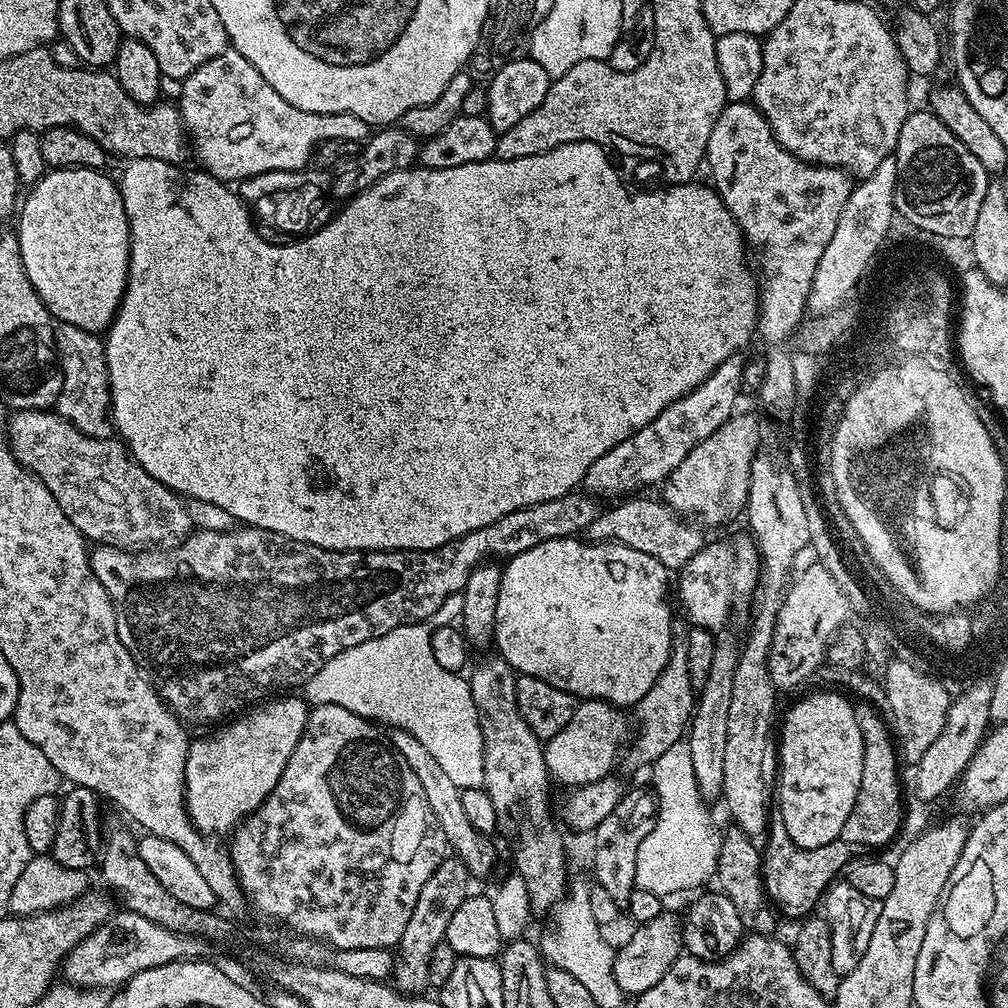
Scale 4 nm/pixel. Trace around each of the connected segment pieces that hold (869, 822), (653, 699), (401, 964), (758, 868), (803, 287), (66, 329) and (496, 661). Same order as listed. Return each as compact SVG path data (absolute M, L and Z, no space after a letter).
M876 708L871 712L864 712L864 720L858 720L858 726L862 724L864 724L862 731L862 742L864 743L862 782L858 790L858 798L854 802L856 812L850 810L852 824L846 824L844 830L849 837L864 844L868 850L880 850L876 848L890 843L899 834L900 819L904 816L904 804L900 801L901 761L898 759L898 748L894 743L889 721Z
M676 622L672 625L672 657L666 662L662 674L646 690L646 694L634 706L636 720L640 723L640 733L631 741L632 760L636 764L651 765L670 746L681 743L685 739L686 733L690 727L692 713L694 711L694 685L690 678L690 666L686 658L686 639L680 638L685 635L686 628L683 623Z
M455 858L444 859L438 870L434 870L434 874L426 878L426 886L422 886L418 902L414 902L414 914L410 914L406 930L402 930L402 938L394 956L391 979L399 991L405 994L420 994L423 993L420 992L423 988L429 987L428 971L434 946L444 943L446 926L450 926L450 917L470 894L468 880L470 881L468 867Z
M732 826L729 832L723 833L720 841L720 853L716 863L714 877L719 891L723 892L730 902L734 902L734 910L738 910L738 918L742 918L742 926L757 936L771 936L777 930L777 909L774 907L768 894L765 892L764 877L762 875L762 852L756 844L757 841L747 836L742 829Z
M729 102L724 105L714 130L710 130L710 142L706 146L706 172L712 175L711 183L722 202L735 218L736 225L747 247L756 251L758 268L758 291L760 293L759 339L768 344L784 344L793 339L806 316L808 295L814 282L814 270L830 242L834 238L834 226L846 198L850 198L854 180L845 169L831 168L825 164L808 164L790 154L780 145L770 130L770 122L752 102Z
M57 323L54 328L56 358L60 361L60 372L64 375L62 390L54 411L87 436L100 436L100 423L110 416L112 395L108 389L108 367L103 339L97 333L87 332L78 326Z
M499 654L491 655L471 665L472 676L468 680L484 743L484 788L494 802L497 825L516 835L514 872L526 882L533 913L548 914L560 904L569 888L564 840L552 821L552 808L548 805L550 773L544 761L544 744L526 726L522 710L518 710L516 669Z

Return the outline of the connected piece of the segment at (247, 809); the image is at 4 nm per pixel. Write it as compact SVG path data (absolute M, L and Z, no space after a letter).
M280 694L265 699L225 723L221 732L212 732L189 743L184 807L193 826L205 836L227 837L278 786L278 778L282 778L282 770L286 770L286 762L294 754L294 746L298 746L298 738L302 738L308 721L309 705L297 696Z

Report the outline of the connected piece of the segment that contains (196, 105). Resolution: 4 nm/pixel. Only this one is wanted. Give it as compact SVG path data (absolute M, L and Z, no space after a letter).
M231 46L224 49L218 58L210 58L194 74L190 74L179 85L180 100L178 107L184 120L184 130L190 141L191 151L200 159L199 167L217 176L225 182L239 182L254 174L262 174L270 170L290 170L298 172L307 169L313 159L316 147L327 140L354 140L363 142L370 135L370 125L354 114L339 112L338 114L318 114L298 110L298 106L290 106L258 70L238 50Z

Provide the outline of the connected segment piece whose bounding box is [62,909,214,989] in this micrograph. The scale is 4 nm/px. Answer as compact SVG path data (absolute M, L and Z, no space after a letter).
M123 909L117 911L109 919L109 923L95 928L78 946L74 946L63 965L62 976L75 987L116 988L126 984L128 978L138 975L142 970L180 960L209 959L211 952L214 952L214 946L206 939L178 935L140 914Z

